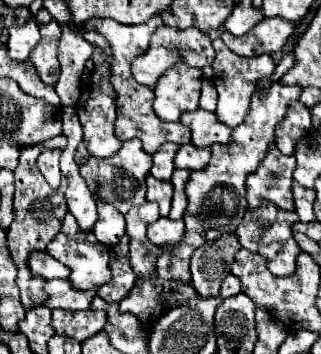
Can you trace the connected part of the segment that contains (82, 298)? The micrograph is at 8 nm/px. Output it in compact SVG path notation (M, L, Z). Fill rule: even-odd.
M51 279L47 281L47 293L51 293L51 305L47 305L49 309L71 309L71 311L79 311L79 309L89 309L91 299L97 295L99 287L81 291L75 289L71 285L69 279Z

